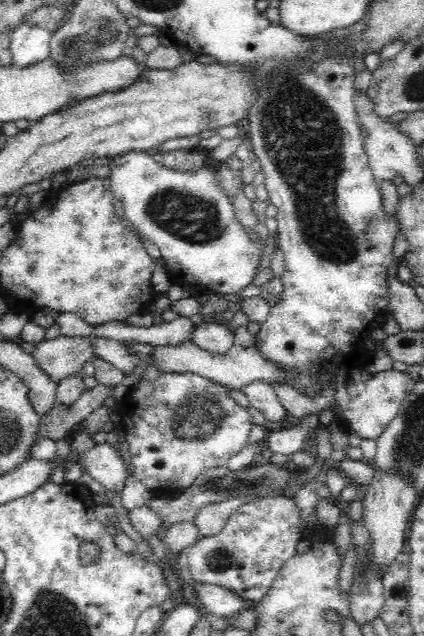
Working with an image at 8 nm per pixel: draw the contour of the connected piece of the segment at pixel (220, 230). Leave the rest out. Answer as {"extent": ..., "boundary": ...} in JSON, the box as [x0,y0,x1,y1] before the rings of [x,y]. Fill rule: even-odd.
{"extent":[107,151,264,295],"boundary":[[[129,151],[112,157],[109,169],[111,173],[107,179],[111,182],[113,196],[123,204],[124,216],[160,249],[160,262],[168,268],[174,285],[185,291],[209,291],[209,295],[235,295],[253,282],[263,259],[264,243],[256,233],[246,231],[236,218],[233,206],[215,181],[215,163],[207,164],[199,172],[185,174],[167,171],[144,151]]]}

